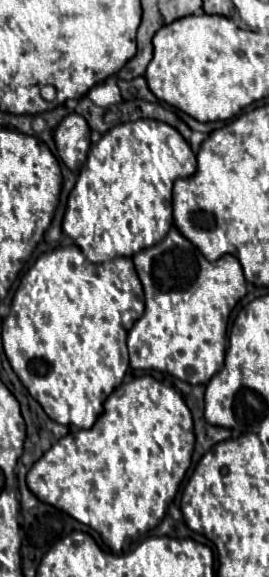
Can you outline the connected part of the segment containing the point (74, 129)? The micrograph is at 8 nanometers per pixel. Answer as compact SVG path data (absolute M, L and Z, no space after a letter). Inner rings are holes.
M69 114L67 118L63 118L61 124L55 128L53 140L63 164L69 170L77 172L85 164L89 144L91 144L89 126L85 118L79 114Z

